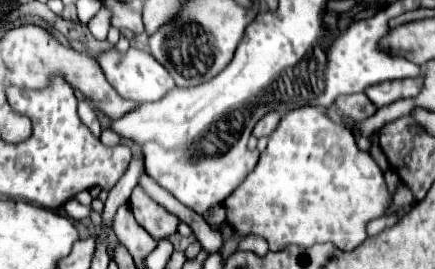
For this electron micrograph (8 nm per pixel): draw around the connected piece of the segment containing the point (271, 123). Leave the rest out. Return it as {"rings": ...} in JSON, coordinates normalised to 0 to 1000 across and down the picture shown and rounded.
{"rings":[[[623,413],[623,420],[614,420],[591,465],[586,465],[586,480],[582,480],[582,502],[591,509],[591,517],[600,517],[600,509],[618,509],[632,480],[637,480],[637,457],[646,450],[646,428],[637,420],[637,413]]]}

